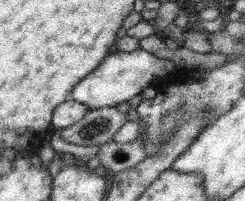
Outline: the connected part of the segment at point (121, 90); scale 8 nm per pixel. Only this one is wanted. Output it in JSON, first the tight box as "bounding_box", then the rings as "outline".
{"bounding_box":[70,47,178,110],"outline":[[[138,47],[132,52],[115,51],[107,54],[104,60],[92,71],[78,81],[73,87],[70,99],[82,104],[88,110],[112,108],[126,102],[152,84],[154,77],[166,76],[177,70],[178,65],[170,59],[158,58]]]}

